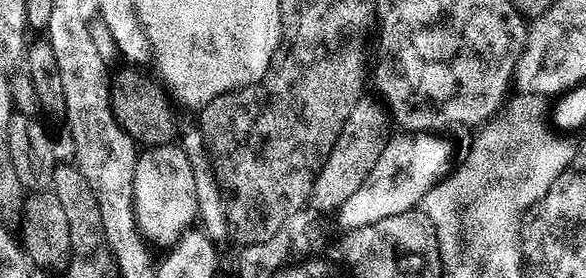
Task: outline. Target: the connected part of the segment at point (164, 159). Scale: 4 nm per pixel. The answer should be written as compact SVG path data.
M179 144L153 145L137 156L133 173L133 208L140 232L153 246L171 246L197 220L199 207L194 173Z

